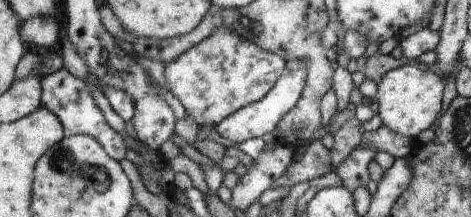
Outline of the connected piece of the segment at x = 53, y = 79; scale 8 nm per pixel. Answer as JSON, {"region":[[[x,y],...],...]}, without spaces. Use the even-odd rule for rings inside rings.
{"region":[[[62,68],[42,78],[42,91],[42,106],[58,116],[66,136],[92,135],[92,138],[98,140],[98,142],[102,144],[103,149],[107,151],[113,159],[120,161],[124,158],[126,146],[124,146],[122,136],[106,124],[102,112],[100,112],[98,106],[92,102],[90,90],[88,90],[88,86],[84,84],[84,80],[76,78],[72,73]]]}

